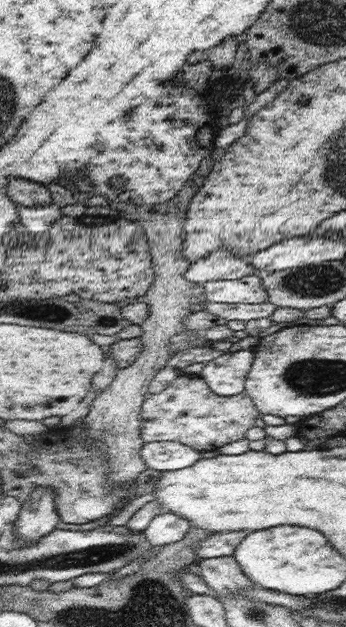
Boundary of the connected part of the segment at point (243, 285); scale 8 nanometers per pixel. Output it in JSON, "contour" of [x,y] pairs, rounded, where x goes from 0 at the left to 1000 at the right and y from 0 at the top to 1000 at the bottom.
{"contour":[[[734,435],[694,445],[604,448],[584,463],[595,480],[743,488],[772,480],[754,443],[757,437]]]}

